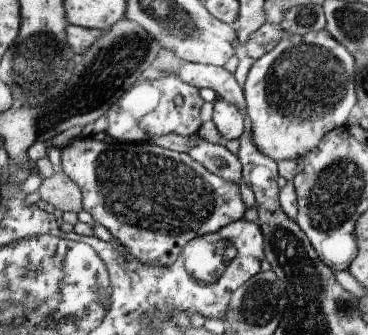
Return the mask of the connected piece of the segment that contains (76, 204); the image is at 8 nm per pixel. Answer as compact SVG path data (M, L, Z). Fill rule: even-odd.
M54 173L43 179L38 188L41 198L63 212L81 212L84 209L83 192L65 173Z

